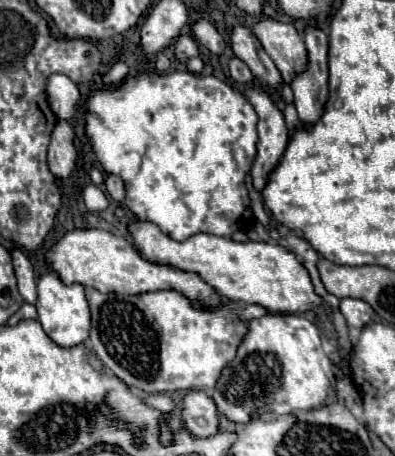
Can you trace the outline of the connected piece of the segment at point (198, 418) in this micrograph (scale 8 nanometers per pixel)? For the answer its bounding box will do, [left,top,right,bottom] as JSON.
[179,390,219,438]

